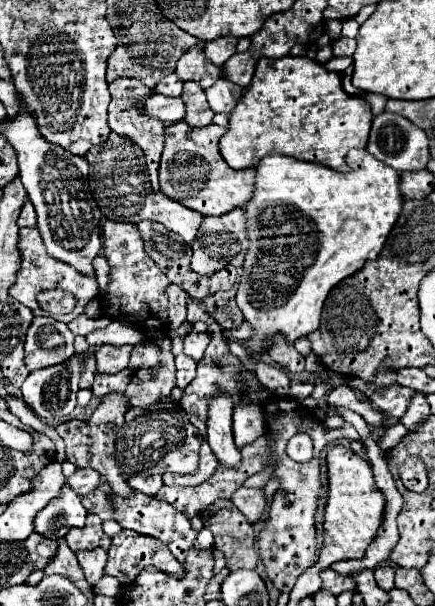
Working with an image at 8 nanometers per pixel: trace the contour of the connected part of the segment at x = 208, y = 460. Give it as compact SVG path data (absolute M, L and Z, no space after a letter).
M190 414L188 416L192 424L202 424L198 428L202 428L202 436L204 436L204 442L202 442L202 450L200 450L200 462L198 462L198 470L194 474L164 474L164 484L182 484L182 486L198 486L200 482L204 482L208 476L214 474L216 466L218 466L218 460L214 458L214 452L210 450L208 442L206 442L206 426L204 426L204 420Z

